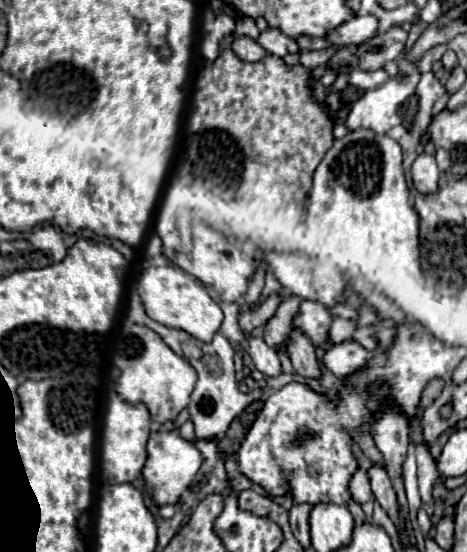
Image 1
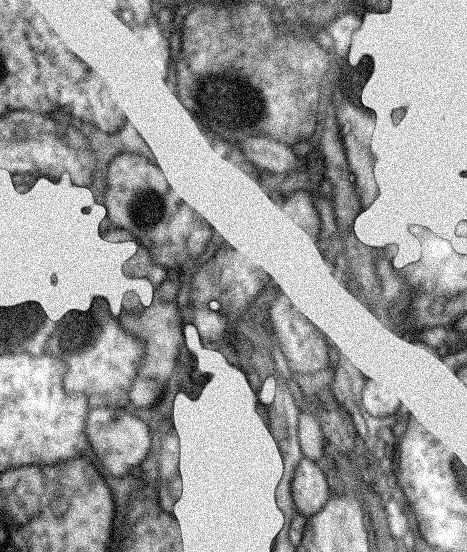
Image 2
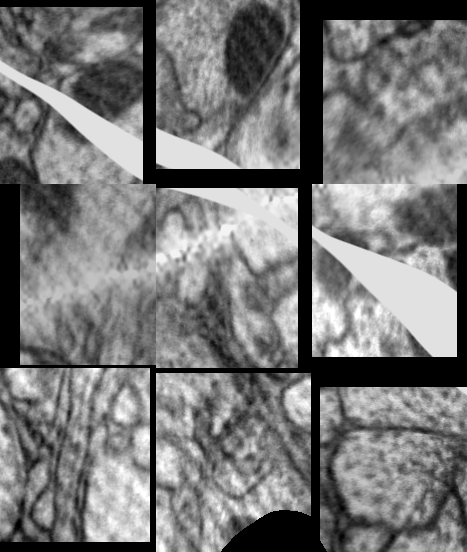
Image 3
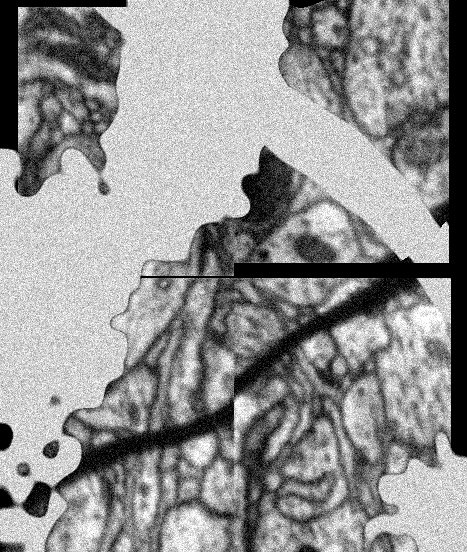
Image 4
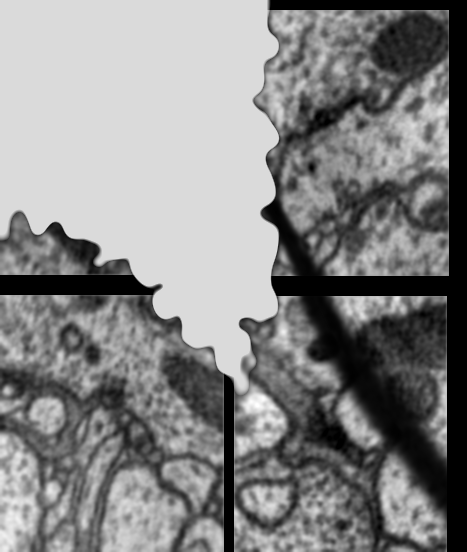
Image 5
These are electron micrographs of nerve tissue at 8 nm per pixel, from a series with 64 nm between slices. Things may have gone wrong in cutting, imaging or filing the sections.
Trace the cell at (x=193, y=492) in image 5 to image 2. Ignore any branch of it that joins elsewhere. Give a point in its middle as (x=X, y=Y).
(x=310, y=490)

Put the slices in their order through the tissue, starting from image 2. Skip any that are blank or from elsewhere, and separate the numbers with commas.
2, 4, 3, 1, 5

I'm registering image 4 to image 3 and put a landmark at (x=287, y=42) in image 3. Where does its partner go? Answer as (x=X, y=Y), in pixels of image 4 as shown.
(x=298, y=187)

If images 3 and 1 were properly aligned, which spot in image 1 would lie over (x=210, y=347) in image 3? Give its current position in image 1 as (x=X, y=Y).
(x=257, y=414)

